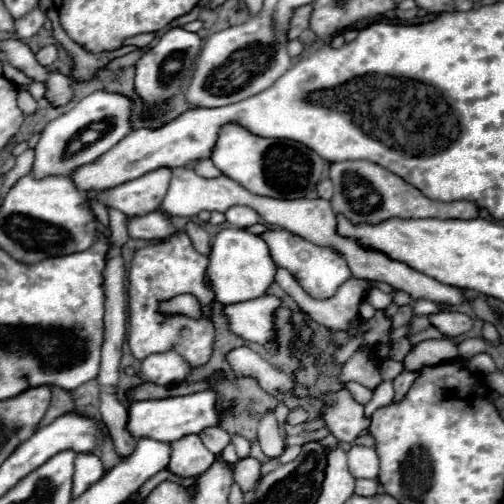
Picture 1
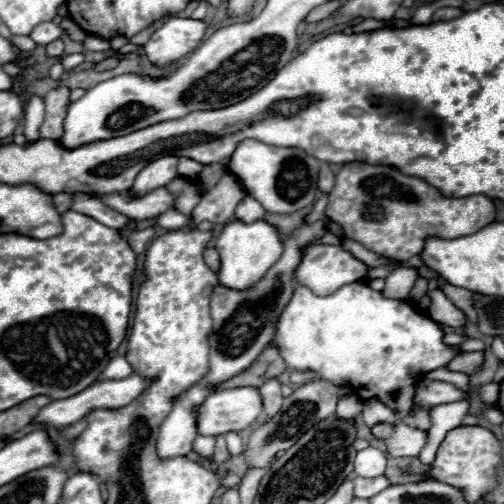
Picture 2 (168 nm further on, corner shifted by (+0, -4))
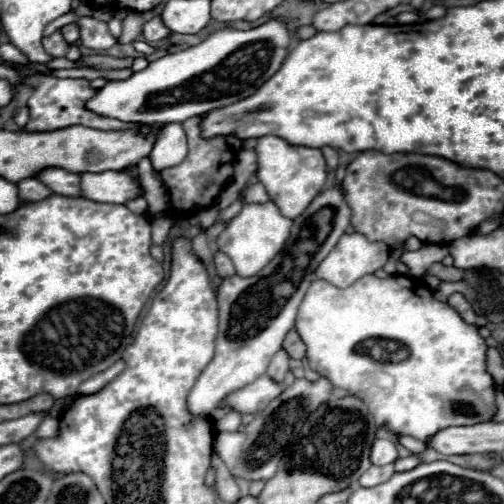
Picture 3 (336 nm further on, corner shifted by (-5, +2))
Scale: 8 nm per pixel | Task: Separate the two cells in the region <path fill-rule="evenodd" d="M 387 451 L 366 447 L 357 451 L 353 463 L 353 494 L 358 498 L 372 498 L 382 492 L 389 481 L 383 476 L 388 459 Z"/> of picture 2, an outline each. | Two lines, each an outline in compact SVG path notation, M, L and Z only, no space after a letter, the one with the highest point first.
M366 447L357 451L353 463L353 476L361 478L377 478L382 476L386 470L387 451L378 447Z
M377 476L377 478L361 478L354 477L353 479L353 494L358 498L372 498L377 496L389 485L386 476Z

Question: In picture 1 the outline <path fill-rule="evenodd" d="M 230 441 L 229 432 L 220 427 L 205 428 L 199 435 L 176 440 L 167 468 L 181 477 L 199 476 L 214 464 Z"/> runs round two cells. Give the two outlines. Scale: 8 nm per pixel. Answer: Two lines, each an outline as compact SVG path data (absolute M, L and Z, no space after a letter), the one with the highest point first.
M220 427L205 428L205 431L199 434L202 443L214 455L221 455L224 448L228 446L231 441L231 435L226 430Z
M189 435L176 440L173 455L167 468L181 477L199 476L214 464L217 455L210 452L202 443L200 435Z

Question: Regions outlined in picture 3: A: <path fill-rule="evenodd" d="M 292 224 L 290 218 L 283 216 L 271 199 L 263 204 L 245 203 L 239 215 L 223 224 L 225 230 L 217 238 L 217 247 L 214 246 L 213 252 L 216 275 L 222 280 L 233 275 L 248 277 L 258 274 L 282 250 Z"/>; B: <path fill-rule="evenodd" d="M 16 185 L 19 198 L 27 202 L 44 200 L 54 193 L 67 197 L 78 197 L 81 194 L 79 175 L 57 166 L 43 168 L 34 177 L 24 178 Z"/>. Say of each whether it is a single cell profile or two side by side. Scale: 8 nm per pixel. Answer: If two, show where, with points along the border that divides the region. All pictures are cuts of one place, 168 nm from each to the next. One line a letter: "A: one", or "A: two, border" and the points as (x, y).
A: two, border (215, 250), (222, 251), (231, 260), (236, 274)
B: two, border (34, 177), (39, 179), (53, 193)

